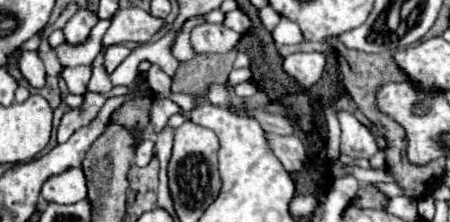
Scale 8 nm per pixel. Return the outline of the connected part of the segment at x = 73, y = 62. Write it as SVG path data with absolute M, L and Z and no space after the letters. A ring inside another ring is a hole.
M99 20L99 24L95 24L95 28L91 30L89 38L83 44L59 44L55 50L59 62L63 66L79 66L79 64L91 64L95 60L95 56L99 54L101 48L101 38L105 34L105 30L109 28L109 20Z

